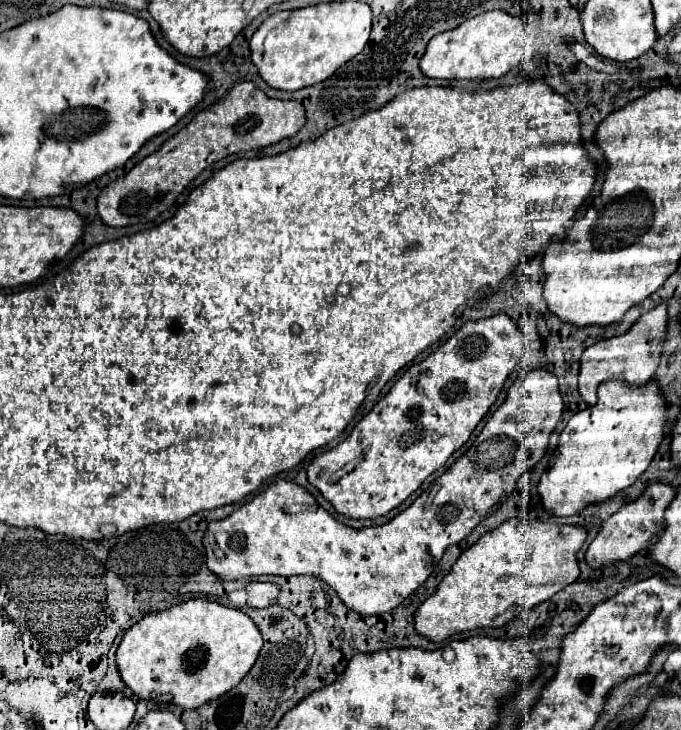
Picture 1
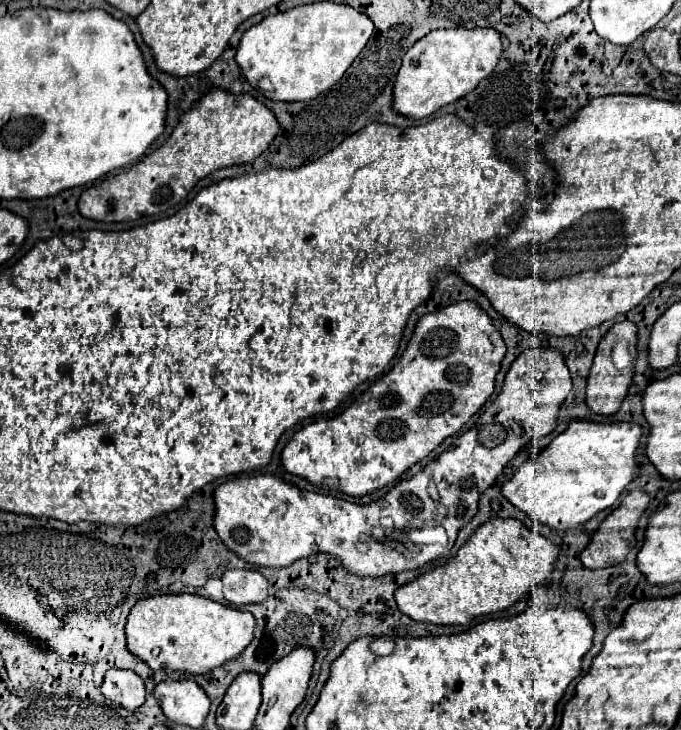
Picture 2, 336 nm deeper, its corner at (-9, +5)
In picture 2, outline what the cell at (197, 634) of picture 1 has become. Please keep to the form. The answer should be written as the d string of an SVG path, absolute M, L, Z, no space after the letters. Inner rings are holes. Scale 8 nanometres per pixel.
M155 595L139 599L125 623L127 649L151 669L203 673L233 659L251 643L255 619L201 595Z

